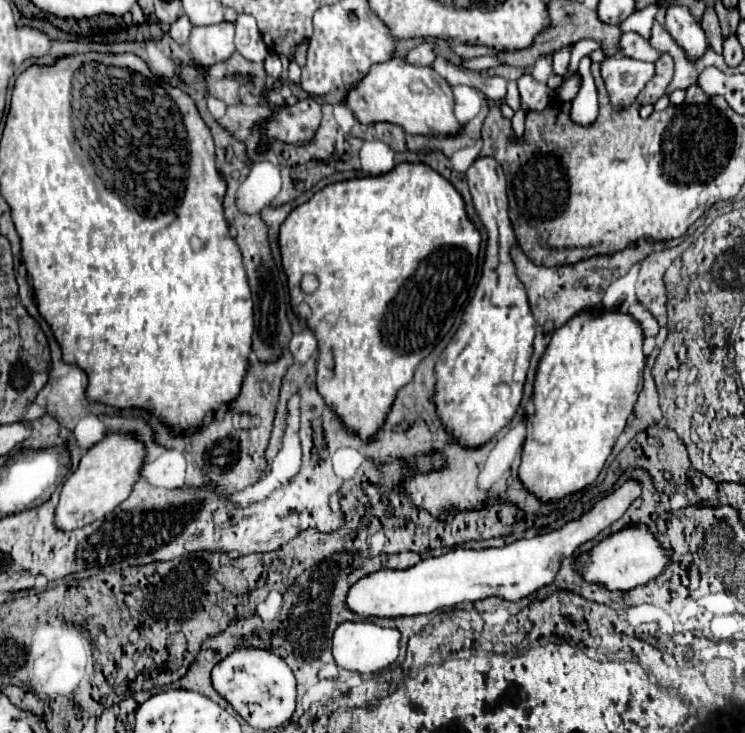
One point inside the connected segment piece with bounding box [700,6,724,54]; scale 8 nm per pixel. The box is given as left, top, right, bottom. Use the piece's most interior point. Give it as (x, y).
(710, 25)

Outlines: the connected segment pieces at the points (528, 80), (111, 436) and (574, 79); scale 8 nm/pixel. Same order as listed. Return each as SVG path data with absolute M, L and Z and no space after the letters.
M524 74L518 80L518 88L520 88L520 98L522 98L522 108L526 112L544 110L554 98L554 90L550 90L546 84L534 80L532 74Z
M108 432L98 444L94 444L82 456L78 470L64 482L60 504L56 508L56 526L60 530L70 532L112 512L132 494L134 484L142 476L144 456L146 456L146 444L134 438L132 432L128 434Z
M574 72L566 82L562 82L562 86L556 90L556 94L558 94L558 100L574 100L574 96L578 94L578 90L580 90L580 74L578 72Z

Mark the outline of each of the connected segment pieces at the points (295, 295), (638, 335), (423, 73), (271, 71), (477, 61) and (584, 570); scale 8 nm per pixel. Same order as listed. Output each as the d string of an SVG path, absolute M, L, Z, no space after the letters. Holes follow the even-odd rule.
M402 162L394 170L390 170L388 174L362 176L362 178L352 178L352 180L344 180L344 182L324 186L308 202L304 202L302 206L294 208L288 214L288 218L280 226L278 242L280 242L280 252L282 252L282 266L284 266L286 276L288 276L288 290L290 290L292 308L298 308L302 302L306 302L312 308L312 314L306 320L306 324L312 328L312 332L318 338L318 350L320 350L320 354L318 354L318 384L320 384L320 392L322 392L320 396L342 418L342 422L348 430L356 432L362 440L366 440L382 426L382 422L384 422L394 398L396 398L396 392L412 380L418 362L424 360L434 350L434 346L452 328L454 318L460 312L460 308L464 306L464 302L470 294L470 288L474 286L474 280L476 280L478 252L480 252L482 236L480 236L478 228L474 226L474 222L466 214L466 204L464 204L462 194L444 176L440 176L434 168L430 168L422 162L418 162L418 164ZM302 274L316 274L318 276L320 286L314 294L304 294L300 290Z
M590 308L590 312L578 312L574 320L568 320L562 328L558 328L552 334L552 340L536 372L534 382L536 412L528 418L526 424L526 442L520 464L520 480L534 496L538 496L544 502L554 502L564 498L566 494L582 490L584 486L588 486L598 478L638 398L642 370L646 364L642 342L644 332L638 320L620 310Z
M404 58L372 64L370 72L346 94L344 106L350 108L362 124L390 122L402 126L406 134L448 136L462 130L454 118L454 98L448 82L440 78L432 66L412 66Z
M270 52L270 54L266 56L264 64L266 64L266 72L268 72L270 78L278 78L278 76L282 74L282 62L280 62L280 56L278 56L278 54Z
M480 56L480 58L472 58L468 62L464 62L464 68L472 68L472 70L484 70L484 68L494 68L500 66L502 62L496 56Z
M630 524L614 534L608 534L592 550L582 552L574 560L574 570L582 580L604 586L610 592L628 592L636 586L644 586L656 580L666 566L674 562L674 550L664 546L646 524Z

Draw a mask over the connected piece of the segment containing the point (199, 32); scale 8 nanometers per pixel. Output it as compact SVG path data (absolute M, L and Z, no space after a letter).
M222 22L222 24L210 24L210 26L194 26L190 34L190 56L196 64L210 68L216 62L228 60L234 52L234 22Z

